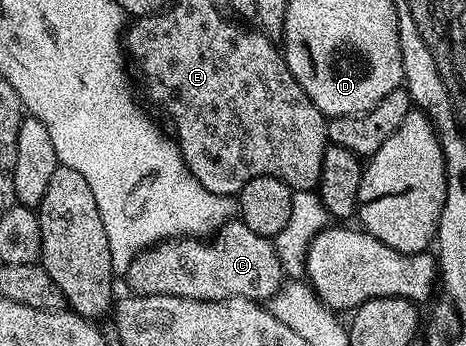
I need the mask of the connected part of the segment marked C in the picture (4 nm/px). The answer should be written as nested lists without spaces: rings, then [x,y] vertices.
[[[234,218],[226,220],[210,240],[183,236],[172,240],[160,240],[158,244],[144,248],[127,265],[123,279],[129,283],[128,291],[138,296],[178,296],[192,300],[230,300],[242,296],[244,300],[269,302],[281,289],[283,271],[274,248],[274,241],[255,234],[240,218]]]

